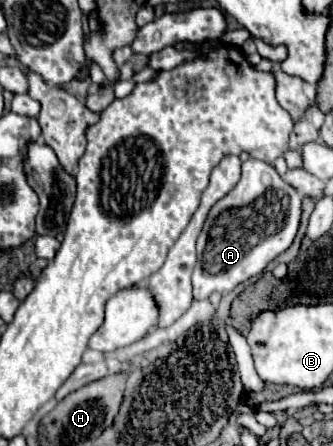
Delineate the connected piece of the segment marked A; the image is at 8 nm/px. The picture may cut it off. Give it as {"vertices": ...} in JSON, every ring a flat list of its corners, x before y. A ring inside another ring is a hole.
{"vertices":[[247,159,241,165,239,183,213,205,197,239,197,265,193,271,195,299,205,299,213,291,229,293,251,277,261,275,273,259,291,247,301,223,301,203,303,193,287,185,273,165]]}

